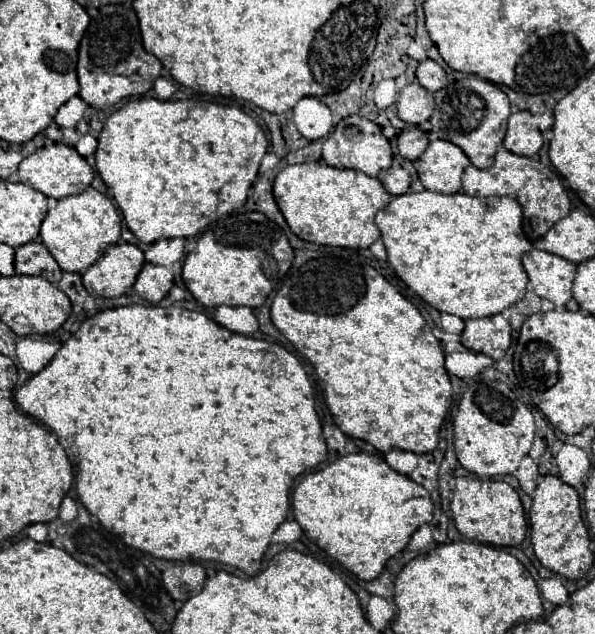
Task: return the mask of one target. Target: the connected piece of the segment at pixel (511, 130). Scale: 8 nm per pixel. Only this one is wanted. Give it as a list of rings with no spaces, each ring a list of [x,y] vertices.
[[[529,111],[511,113],[501,145],[517,155],[535,155],[541,143],[543,143],[543,135],[535,127],[533,115]]]

